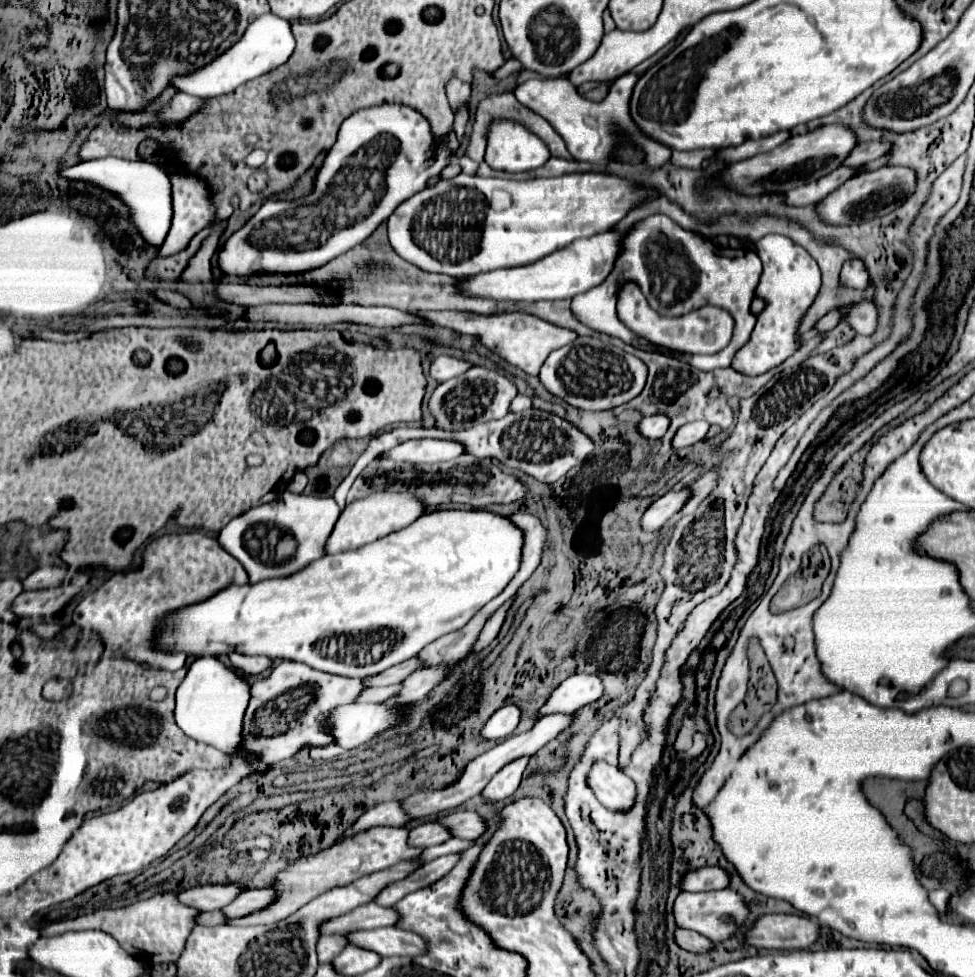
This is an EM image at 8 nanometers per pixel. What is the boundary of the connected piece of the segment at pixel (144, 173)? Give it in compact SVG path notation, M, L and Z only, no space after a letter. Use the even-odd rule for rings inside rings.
M109 156L109 158L99 158L99 160L87 160L77 166L65 168L63 176L71 178L71 180L93 182L93 184L99 184L101 188L113 192L131 208L131 218L135 222L136 235L145 245L160 246L164 242L171 226L173 210L171 184L161 166L151 164L151 162L121 160L121 158Z

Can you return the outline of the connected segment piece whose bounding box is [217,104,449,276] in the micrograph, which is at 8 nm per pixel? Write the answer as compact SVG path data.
M381 104L357 110L341 124L337 144L327 152L323 168L317 174L315 190L295 202L267 200L251 218L253 230L249 234L247 230L239 230L227 238L223 250L217 254L219 268L225 274L245 276L253 272L297 272L323 266L369 238L401 202L421 192L429 178L439 176L447 166L447 142L449 138L433 146L427 118L413 108Z

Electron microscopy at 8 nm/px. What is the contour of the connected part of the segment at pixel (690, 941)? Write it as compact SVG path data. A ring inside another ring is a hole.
M677 928L675 930L675 940L683 950L689 950L689 952L709 952L709 948L713 948L713 942L709 938L701 936L693 930Z

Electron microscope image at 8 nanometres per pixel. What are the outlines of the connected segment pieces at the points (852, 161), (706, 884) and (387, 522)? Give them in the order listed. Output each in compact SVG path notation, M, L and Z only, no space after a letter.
M873 140L873 142L861 142L851 156L845 160L845 166L861 166L867 164L875 158L881 158L885 154L885 148L889 148L889 144L885 144L883 140Z
M707 866L699 870L691 870L683 876L681 888L687 892L709 892L709 890L723 890L729 886L729 872L719 866Z
M373 492L361 500L355 500L345 506L341 512L333 534L327 540L327 554L339 554L345 550L361 548L369 542L375 542L379 538L389 536L391 532L397 532L409 524L413 524L419 516L423 516L427 506L419 496L413 496L411 492Z

